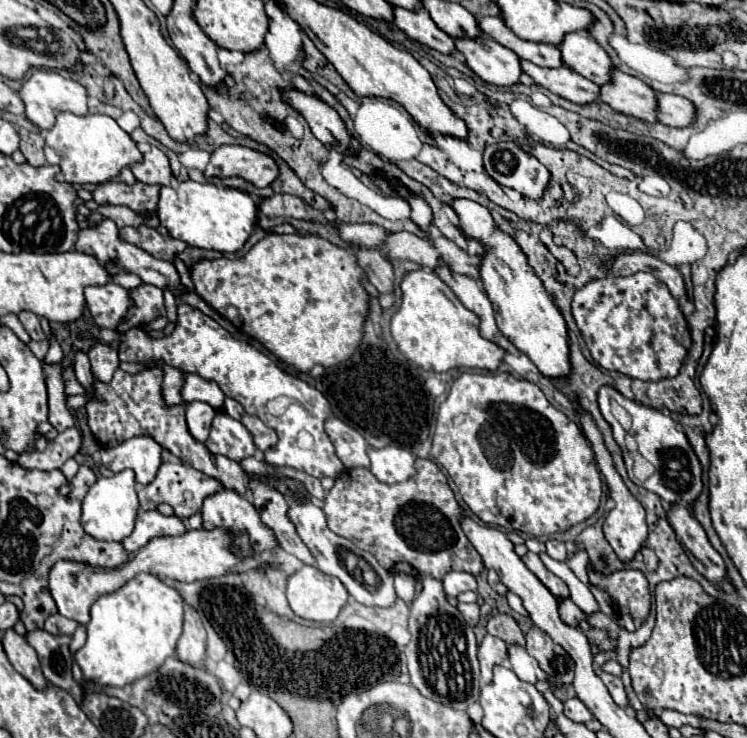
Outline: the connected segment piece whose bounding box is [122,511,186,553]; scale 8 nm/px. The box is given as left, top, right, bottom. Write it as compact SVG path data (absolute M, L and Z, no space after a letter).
M138 511L136 527L134 531L122 541L122 547L126 553L136 553L142 549L150 539L164 537L164 535L178 535L184 533L184 521L176 515L164 517L158 511Z

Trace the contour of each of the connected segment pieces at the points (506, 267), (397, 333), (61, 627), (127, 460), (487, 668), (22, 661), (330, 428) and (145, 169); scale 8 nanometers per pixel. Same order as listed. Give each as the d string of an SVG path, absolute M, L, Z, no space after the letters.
M454 199L450 203L460 221L460 231L464 239L474 239L484 247L482 263L480 263L480 281L494 305L496 323L502 333L512 341L512 345L530 357L530 361L540 369L546 377L564 377L570 373L568 361L568 327L552 303L544 283L530 267L528 257L514 237L500 231L490 211L470 199Z
M416 269L404 275L402 283L402 303L400 309L390 319L390 333L398 345L398 351L412 363L426 371L444 373L454 367L468 369L488 369L496 371L504 349L486 341L478 331L478 317L470 313L450 287L434 273Z
M60 613L50 615L50 617L46 619L46 625L44 625L44 629L46 629L48 633L52 633L52 635L72 635L72 633L76 631L76 627L78 627L76 621L66 619L66 617L62 617Z
M134 437L116 447L102 449L100 463L114 473L132 469L136 473L136 481L140 485L148 485L162 463L162 447L152 437Z
M484 635L478 645L478 661L482 669L482 683L490 681L490 673L494 665L500 665L506 659L506 643L494 635Z
M8 629L6 635L4 635L4 651L12 663L12 667L22 675L26 677L36 689L46 689L48 687L48 681L46 677L42 675L42 669L40 669L40 661L34 653L34 649L28 645L28 641L18 635L14 629Z
M328 417L324 423L324 431L330 437L338 459L344 463L346 469L354 469L358 465L368 467L370 461L366 457L366 441L364 437L352 429L350 425L346 425L344 421L336 419L336 417Z
M152 147L148 153L144 153L144 161L134 163L130 169L138 181L150 185L170 185L174 179L168 157L158 147Z

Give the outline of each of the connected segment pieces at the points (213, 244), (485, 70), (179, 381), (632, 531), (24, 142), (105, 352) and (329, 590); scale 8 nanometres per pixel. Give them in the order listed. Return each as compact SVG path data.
M184 181L178 189L162 187L156 207L160 225L164 225L172 239L180 239L190 247L214 249L222 253L236 253L244 247L246 239L256 227L258 207L256 203L238 189L222 189L214 183Z
M480 35L474 39L458 37L454 39L456 51L464 55L466 65L476 77L492 85L514 85L522 73L516 53L498 45L494 39Z
M162 365L162 371L164 371L164 381L162 381L162 399L168 407L172 405L184 405L184 399L182 399L182 385L184 385L184 375L180 369L176 367L168 367L168 365Z
M576 409L576 413L580 415L582 433L586 435L588 443L592 445L592 451L594 451L596 463L598 463L598 469L600 469L606 485L608 485L608 497L614 501L614 507L610 509L610 513L608 513L608 517L606 517L606 521L604 521L602 531L604 531L604 535L606 535L606 541L612 545L612 549L614 549L616 555L620 557L620 561L630 561L630 559L638 553L638 549L642 547L642 543L644 543L646 537L648 537L648 527L646 527L646 519L644 519L644 507L642 507L642 505L636 501L636 497L628 491L628 487L624 485L622 477L620 477L618 471L614 469L612 455L608 453L608 449L606 449L606 445L604 445L604 439L602 439L602 433L598 431L592 415L590 415L588 411L584 411L584 409Z
M20 129L20 151L30 165L42 167L46 163L42 149L44 149L44 139L40 137L40 133Z
M94 343L88 353L88 359L90 359L90 371L92 371L94 379L100 383L110 383L114 371L118 369L118 363L120 363L118 351L110 349L104 343Z
M304 565L288 579L286 597L298 617L330 623L346 605L348 591L340 579L322 573L314 565Z

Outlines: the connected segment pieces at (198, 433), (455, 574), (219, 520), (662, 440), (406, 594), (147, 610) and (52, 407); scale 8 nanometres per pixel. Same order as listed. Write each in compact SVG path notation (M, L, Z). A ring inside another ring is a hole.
M194 401L194 403L188 403L186 405L186 425L188 425L188 431L190 435L204 443L208 433L210 433L210 423L214 419L214 413L216 409L202 403L202 401Z
M450 571L444 575L444 591L448 597L456 597L464 591L476 591L476 579L470 573L462 571Z
M222 489L204 499L202 519L206 529L226 527L234 533L248 531L250 543L254 545L256 553L264 553L266 549L272 551L272 547L276 545L274 533L270 533L270 529L262 525L254 505L230 489Z
M604 385L604 387L598 389L598 407L600 407L602 417L604 417L604 419L610 423L610 427L612 427L612 435L614 435L618 447L622 449L626 467L632 469L632 459L630 459L628 449L626 449L626 443L624 443L626 435L630 435L630 437L634 437L634 441L638 443L638 451L658 469L658 473L660 473L660 477L662 477L660 489L664 487L664 491L658 491L658 487L656 487L656 493L660 495L660 499L664 499L666 503L678 501L678 503L684 503L686 507L692 507L692 503L696 501L696 497L698 497L700 491L702 491L702 467L700 467L698 457L696 457L696 453L692 451L692 447L690 447L690 443L688 443L688 439L686 439L686 435L684 435L684 431L682 431L682 427L680 427L670 415L664 415L662 411L658 411L658 409L654 409L654 407L648 407L648 405L642 405L642 403L638 403L638 401L626 399L622 393L618 393L618 391L616 391L614 387L610 387L610 385ZM610 399L618 401L618 403L632 415L632 425L630 425L628 431L618 423L618 419L614 419L612 411L610 411Z
M396 573L394 575L394 587L396 587L396 595L406 601L408 605L414 601L416 597L416 591L414 591L414 585L416 585L416 579L406 575L406 573Z
M142 573L122 585L118 591L102 595L90 607L90 623L86 625L86 643L74 653L74 661L80 665L86 681L92 681L100 687L124 687L136 679L142 679L154 673L168 657L174 655L178 637L182 633L182 613L184 601L172 585L166 585L150 573Z
M42 363L46 373L46 387L48 387L48 421L54 425L56 431L66 431L74 425L74 415L66 405L64 393L64 379L62 379L62 363Z

